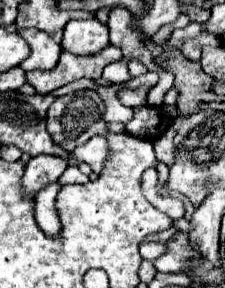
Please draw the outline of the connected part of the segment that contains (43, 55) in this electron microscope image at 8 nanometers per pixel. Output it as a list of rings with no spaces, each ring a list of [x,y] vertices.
[[[27,28],[27,30],[19,30],[19,34],[27,40],[27,44],[31,46],[31,56],[23,60],[21,68],[23,70],[51,70],[57,66],[59,56],[61,56],[61,46],[49,38],[45,32],[35,30],[35,28]]]

